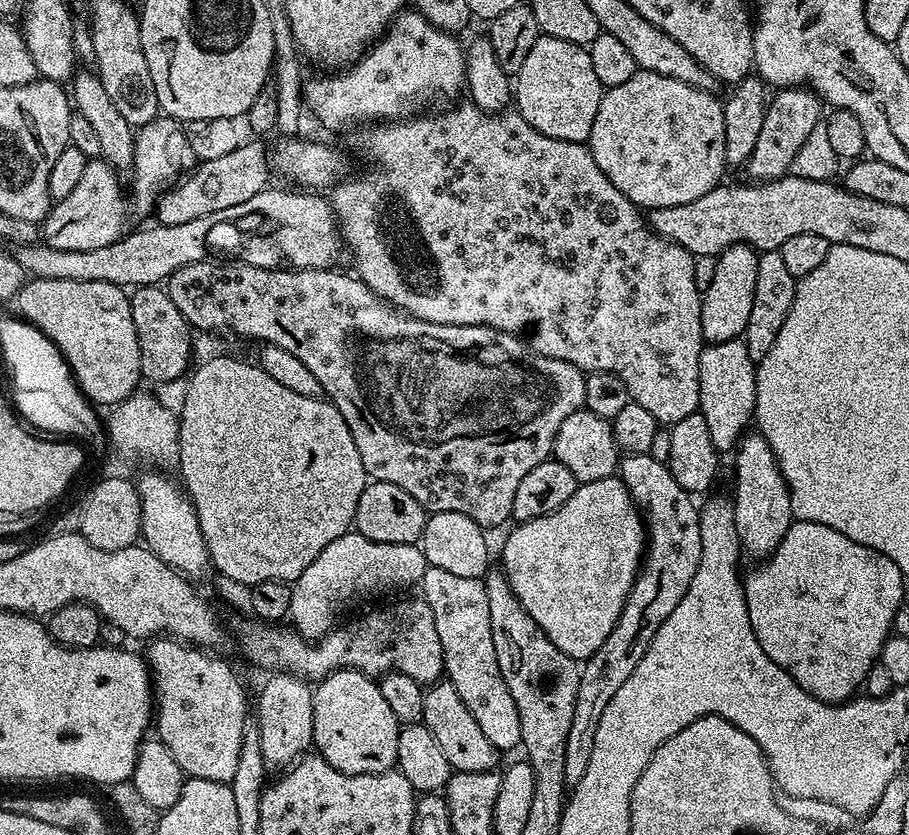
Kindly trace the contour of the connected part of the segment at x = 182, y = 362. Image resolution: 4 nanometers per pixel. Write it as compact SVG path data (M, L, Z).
M155 284L137 287L131 293L130 299L140 347L141 373L147 379L149 376L150 379L161 380L164 384L178 379L180 375L183 377L189 371L188 363L192 360L194 332L188 319L182 314L182 310L178 310L178 306L170 298L168 291Z

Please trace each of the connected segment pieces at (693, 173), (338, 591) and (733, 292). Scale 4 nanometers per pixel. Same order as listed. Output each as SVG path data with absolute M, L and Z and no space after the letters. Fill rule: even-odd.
M638 70L630 78L626 78L626 82L622 82L622 86L614 86L601 95L598 114L594 114L594 126L590 137L594 162L598 162L598 166L606 174L606 178L610 178L610 182L614 182L614 186L618 186L618 190L622 190L622 194L626 194L626 198L630 198L630 202L635 204L637 208L651 210L666 206L682 206L682 202L694 202L694 198L702 198L702 194L717 187L725 179L725 177L723 178L724 171L726 171L724 163L724 155L726 154L724 106L719 99L716 101L711 96L712 94L711 91L703 88L695 88L686 82L678 82L678 78L666 78L662 74Z
M350 530L342 538L334 538L334 542L330 542L330 546L326 546L326 550L322 550L322 554L318 554L306 570L302 570L300 577L291 581L288 611L291 627L305 638L322 637L336 627L345 615L344 607L351 600L367 592L388 592L391 588L404 588L407 584L419 585L428 567L428 559L419 543L374 542L360 532Z
M736 244L720 253L714 278L710 278L710 286L703 289L700 297L702 334L708 344L721 344L727 340L743 337L746 326L750 322L750 309L754 307L754 282L758 282L758 253L755 248L749 248L746 244Z

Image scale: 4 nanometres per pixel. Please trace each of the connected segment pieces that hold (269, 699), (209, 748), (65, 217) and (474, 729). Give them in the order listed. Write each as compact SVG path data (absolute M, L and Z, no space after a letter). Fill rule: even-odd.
M272 674L260 688L260 697L254 700L254 721L261 735L261 752L265 769L287 769L313 747L314 706L313 689L309 681L299 676Z
M156 638L151 641L152 644L146 651L146 659L150 669L151 679L154 681L154 704L157 710L154 714L154 732L162 743L170 750L170 754L174 754L174 762L178 762L178 766L184 772L185 777L193 780L209 780L210 782L222 782L227 784L234 778L234 772L238 765L238 756L242 751L244 726L250 720L250 696L244 693L244 684L236 677L236 672L224 660L212 656L211 651L201 650L195 646L189 646L187 643L171 638Z
M89 159L82 182L66 198L57 201L43 221L42 232L50 246L62 250L98 250L98 246L110 246L125 235L128 208L116 176L119 176L117 169L107 160Z
M437 682L424 693L424 718L422 723L434 734L438 746L442 746L442 754L446 754L446 762L456 772L491 772L497 767L496 763L502 759L500 749L482 734L478 722L474 722L474 714L466 710L462 698L454 690L454 686L447 682Z

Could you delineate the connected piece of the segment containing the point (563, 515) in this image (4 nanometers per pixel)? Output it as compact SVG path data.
M613 474L606 478L598 478L589 484L579 485L574 490L574 494L570 494L570 498L566 498L566 502L562 502L562 506L558 506L556 512L539 516L533 520L525 520L517 523L515 527L516 529L509 534L508 541L504 544L504 565L502 565L507 580L512 584L514 594L520 600L530 618L541 627L550 642L558 650L562 650L563 654L568 655L574 661L583 662L587 660L588 657L594 654L594 650L598 650L598 646L602 646L602 642L606 642L606 638L610 638L610 630L614 630L614 626L622 614L624 603L630 594L632 584L636 581L642 557L646 551L646 525L632 491L624 485L624 481L620 479L619 475Z

